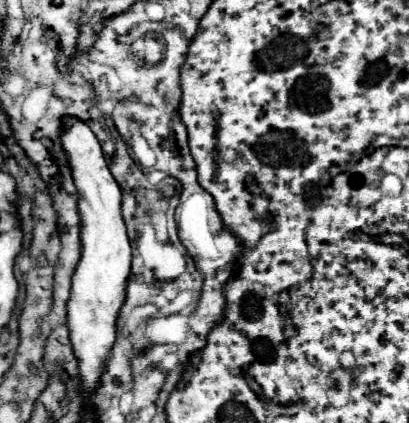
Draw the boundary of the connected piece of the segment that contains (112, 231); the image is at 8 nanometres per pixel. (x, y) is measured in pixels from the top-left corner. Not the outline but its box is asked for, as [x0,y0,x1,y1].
[62,117,132,393]

